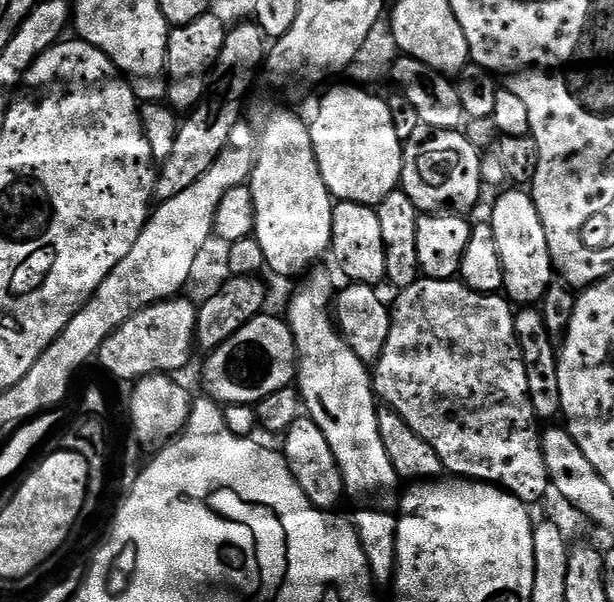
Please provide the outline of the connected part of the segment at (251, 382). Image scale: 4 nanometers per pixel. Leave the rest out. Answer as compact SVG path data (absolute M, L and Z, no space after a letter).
M260 314L251 319L229 342L221 345L217 351L206 357L207 365L203 368L203 384L207 387L206 395L220 405L249 404L257 405L269 394L273 394L282 388L292 387L297 376L297 353L295 351L295 339L291 333L291 326L286 319Z

